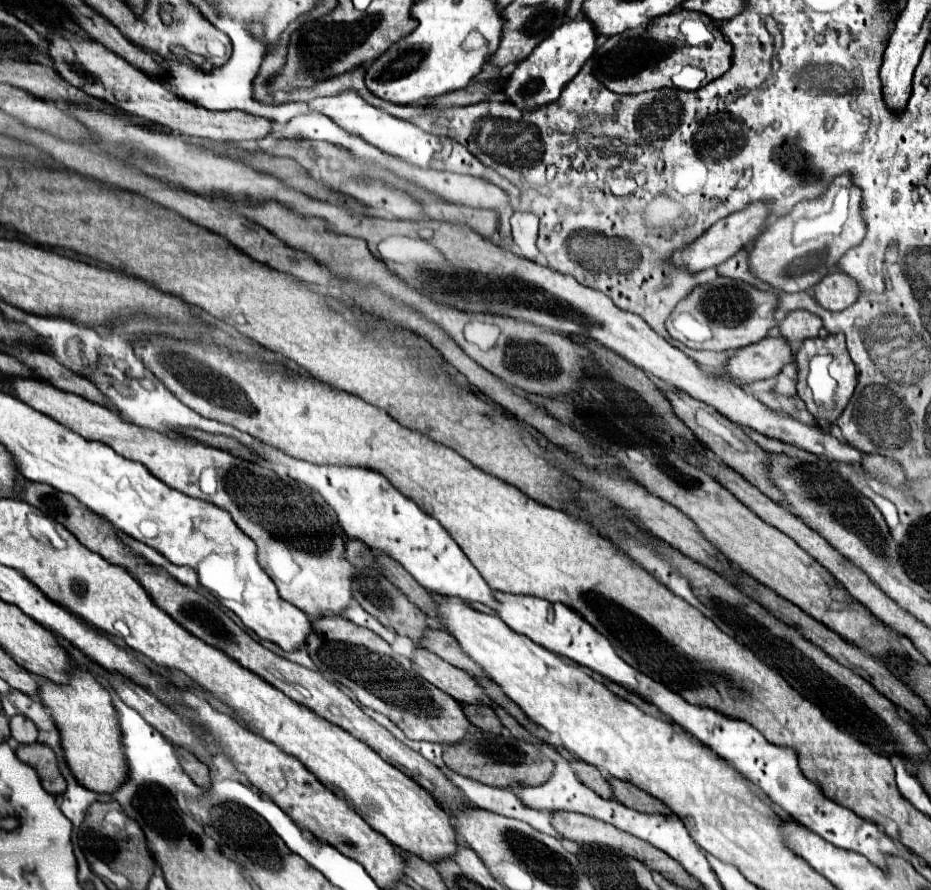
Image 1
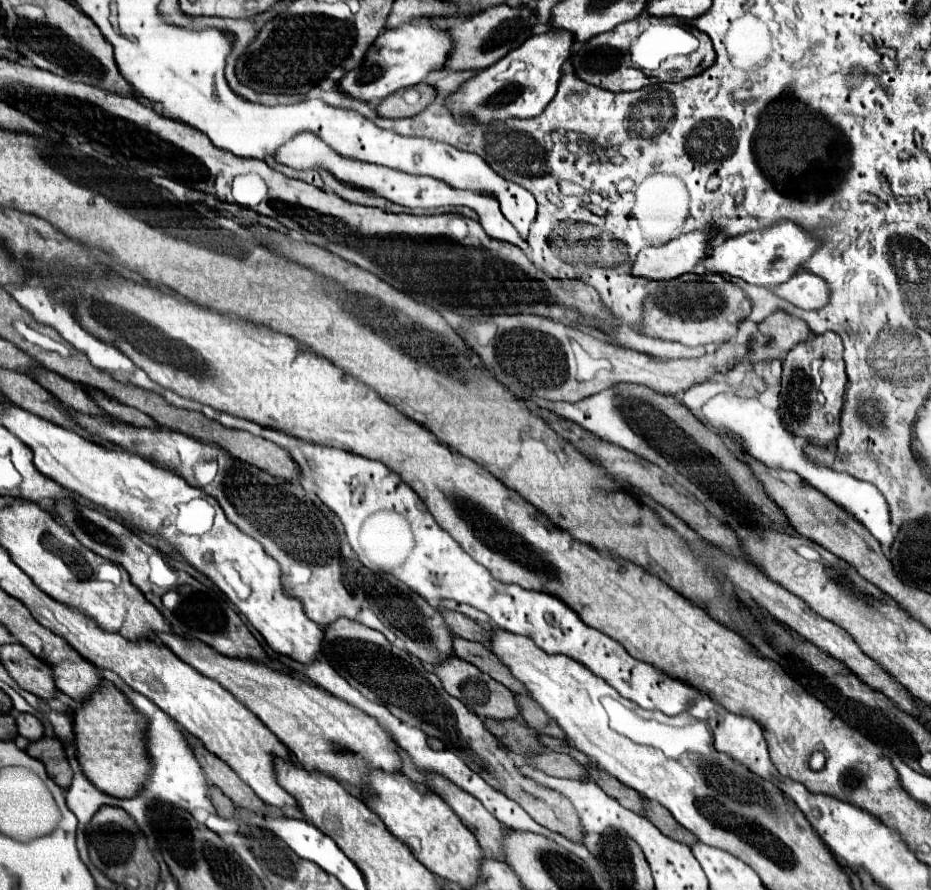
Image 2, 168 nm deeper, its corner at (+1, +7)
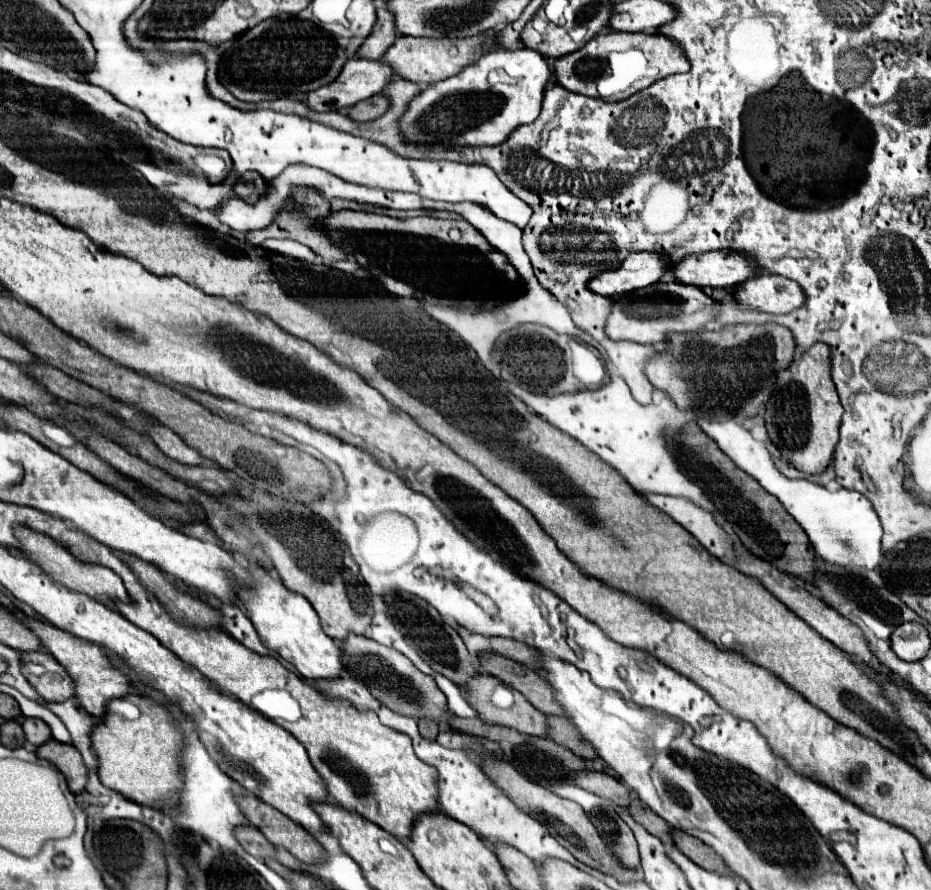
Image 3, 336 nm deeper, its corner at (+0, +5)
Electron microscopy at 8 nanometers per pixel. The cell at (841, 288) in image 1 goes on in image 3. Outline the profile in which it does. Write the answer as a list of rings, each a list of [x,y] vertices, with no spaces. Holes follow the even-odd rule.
[[[762,273],[740,287],[736,287],[734,297],[738,303],[768,311],[768,313],[790,313],[806,303],[806,293],[798,283],[782,275]]]

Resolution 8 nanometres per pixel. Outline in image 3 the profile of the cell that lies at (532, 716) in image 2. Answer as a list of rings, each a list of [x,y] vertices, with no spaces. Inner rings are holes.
[[[548,715],[546,721],[550,727],[550,739],[568,747],[570,751],[574,751],[582,759],[594,759],[596,757],[596,751],[590,747],[590,743],[586,743],[582,739],[582,735],[576,731],[576,727],[570,723],[570,719],[566,719],[566,717],[560,719],[556,715]]]

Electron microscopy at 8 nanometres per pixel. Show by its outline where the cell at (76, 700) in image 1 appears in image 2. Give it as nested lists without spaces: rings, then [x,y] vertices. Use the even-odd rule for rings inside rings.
[[[105,681],[103,687],[99,687],[99,691],[75,711],[77,759],[89,781],[107,795],[131,799],[145,787],[151,771],[147,757],[147,723],[149,719],[143,713],[137,713],[125,693],[109,681]]]

